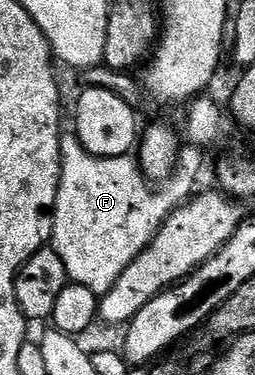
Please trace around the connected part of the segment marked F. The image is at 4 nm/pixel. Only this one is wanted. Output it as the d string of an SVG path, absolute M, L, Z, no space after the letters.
M74 134L60 135L61 178L51 217L50 247L65 262L70 283L89 286L102 298L121 274L147 249L159 227L176 207L196 191L204 153L187 146L179 153L175 172L154 192L145 183L143 169L134 155L101 158L89 154Z

